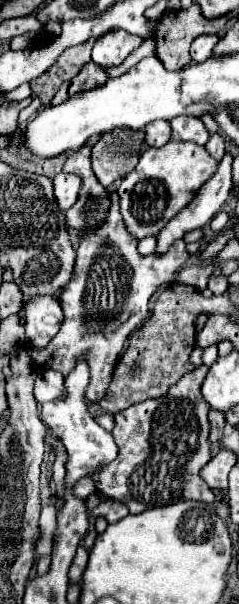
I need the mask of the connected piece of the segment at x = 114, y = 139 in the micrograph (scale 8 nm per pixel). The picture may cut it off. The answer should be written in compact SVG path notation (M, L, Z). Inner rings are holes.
M114 129L104 133L91 149L92 169L98 181L110 187L118 179L124 179L136 167L142 143L144 131Z

